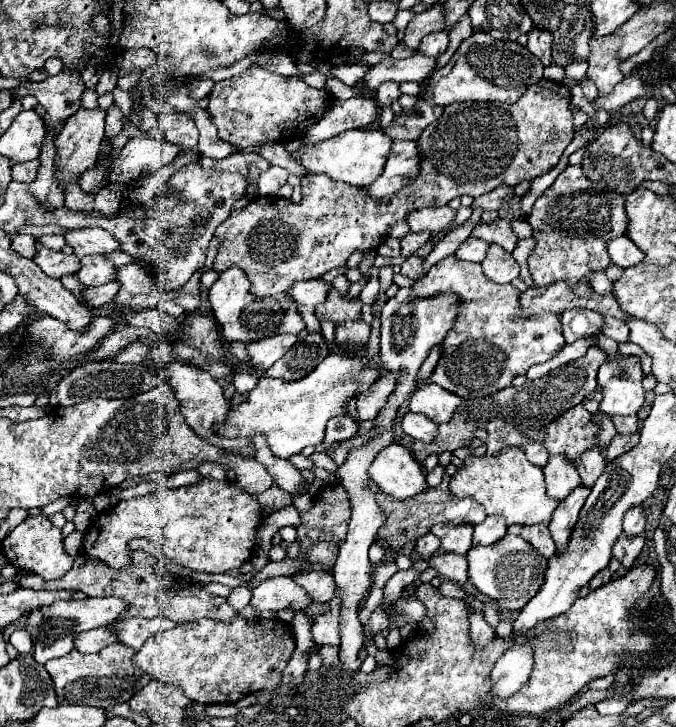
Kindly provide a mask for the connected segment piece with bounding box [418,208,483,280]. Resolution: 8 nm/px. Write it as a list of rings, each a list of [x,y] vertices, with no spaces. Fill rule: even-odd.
[[[480,208],[473,210],[471,217],[462,226],[449,231],[443,241],[436,244],[425,258],[424,274],[418,280],[422,279],[433,265],[456,252],[458,246],[470,236],[473,228],[480,223],[482,213],[483,210],[480,210]]]

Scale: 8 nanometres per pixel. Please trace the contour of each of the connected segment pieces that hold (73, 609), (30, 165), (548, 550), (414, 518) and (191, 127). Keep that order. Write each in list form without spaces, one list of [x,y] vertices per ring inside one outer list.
[[[114,596],[108,598],[84,598],[84,600],[56,600],[50,608],[34,608],[30,616],[24,616],[24,628],[32,634],[34,658],[38,664],[46,664],[50,658],[60,658],[72,652],[74,636],[84,630],[92,630],[104,624],[112,624],[120,612],[126,610],[126,602]]]
[[[32,160],[32,162],[14,162],[12,164],[12,178],[14,180],[20,180],[20,182],[32,182],[34,176],[38,172],[38,160]]]
[[[546,522],[532,526],[511,525],[507,528],[507,533],[522,536],[526,542],[530,542],[540,552],[540,555],[546,559],[556,553],[556,544]]]
[[[444,476],[436,488],[428,488],[412,498],[396,500],[392,496],[384,496],[378,492],[376,484],[370,484],[372,490],[378,494],[378,504],[386,510],[386,524],[378,532],[378,542],[392,550],[400,550],[406,542],[416,542],[420,536],[428,534],[430,528],[438,522],[454,522],[454,524],[480,524],[486,518],[484,508],[470,498],[458,498],[450,492],[450,476]]]
[[[170,112],[170,114],[158,115],[159,127],[164,128],[166,140],[168,142],[179,143],[181,152],[184,154],[188,148],[197,148],[199,140],[199,130],[196,124],[186,114],[179,112]]]

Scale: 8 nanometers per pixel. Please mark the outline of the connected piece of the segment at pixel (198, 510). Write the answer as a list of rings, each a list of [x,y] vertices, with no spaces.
[[[200,478],[190,486],[172,490],[166,488],[140,498],[120,500],[116,506],[98,516],[96,524],[100,534],[94,544],[88,544],[86,534],[84,552],[90,558],[98,558],[118,570],[126,566],[130,556],[126,546],[128,540],[148,538],[162,546],[162,554],[166,558],[184,568],[206,574],[224,574],[250,560],[262,516],[258,496],[240,488],[238,482]]]

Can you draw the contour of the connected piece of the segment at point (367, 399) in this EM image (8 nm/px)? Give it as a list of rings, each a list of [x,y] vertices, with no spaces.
[[[382,374],[372,384],[372,388],[368,388],[360,396],[356,396],[356,400],[358,400],[358,424],[376,418],[378,410],[386,404],[390,392],[394,390],[394,384],[396,384],[396,374]]]

